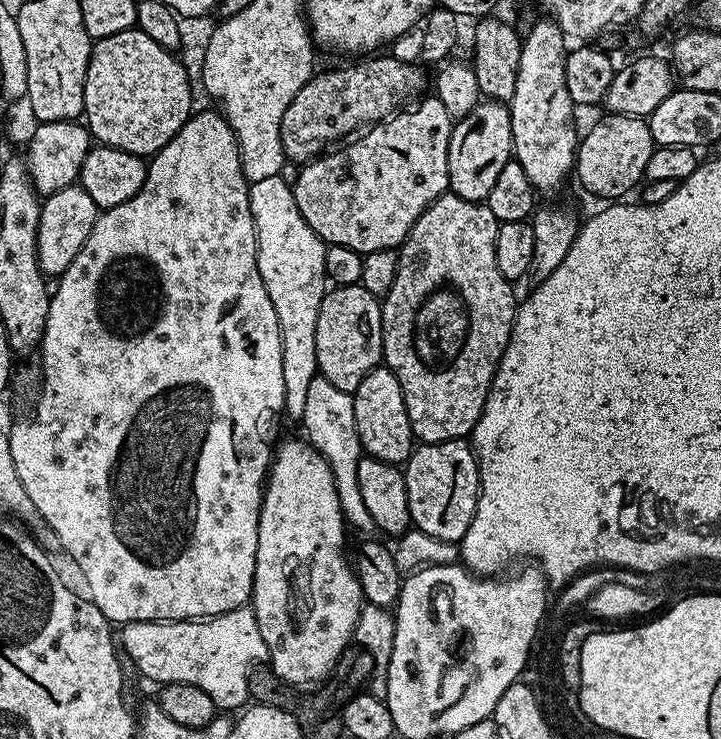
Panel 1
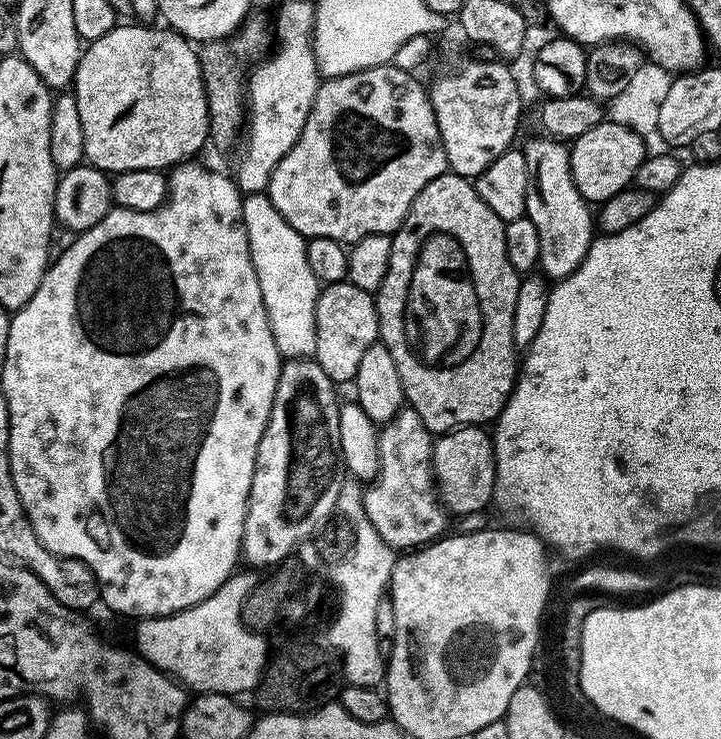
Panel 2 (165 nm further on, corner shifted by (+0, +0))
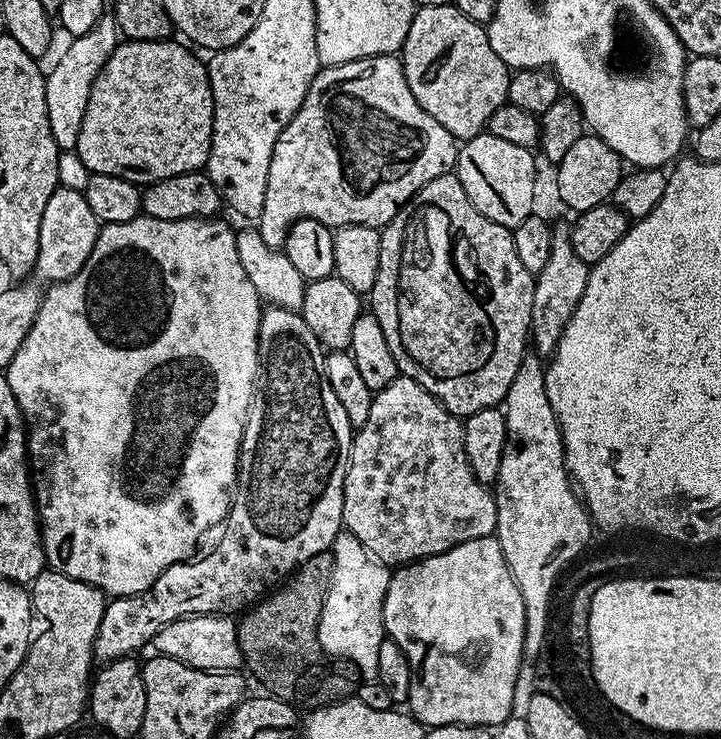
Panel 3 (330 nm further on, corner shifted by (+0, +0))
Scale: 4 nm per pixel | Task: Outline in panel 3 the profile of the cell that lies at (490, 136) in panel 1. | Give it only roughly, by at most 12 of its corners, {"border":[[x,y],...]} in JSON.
{"border":[[455,3],[417,7],[410,94],[457,141],[508,103],[508,65]]}

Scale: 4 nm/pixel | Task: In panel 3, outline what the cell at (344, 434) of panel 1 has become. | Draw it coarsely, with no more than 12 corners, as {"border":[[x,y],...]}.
{"border":[[347,530],[318,638],[329,656],[379,674],[393,569]]}

